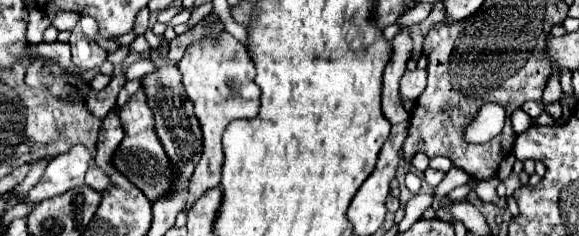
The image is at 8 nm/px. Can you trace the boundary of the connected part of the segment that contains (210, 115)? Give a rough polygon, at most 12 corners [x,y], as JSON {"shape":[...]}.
{"shape":[[199,40],[177,64],[203,132],[189,202],[221,182],[221,134],[259,110],[247,48]]}

